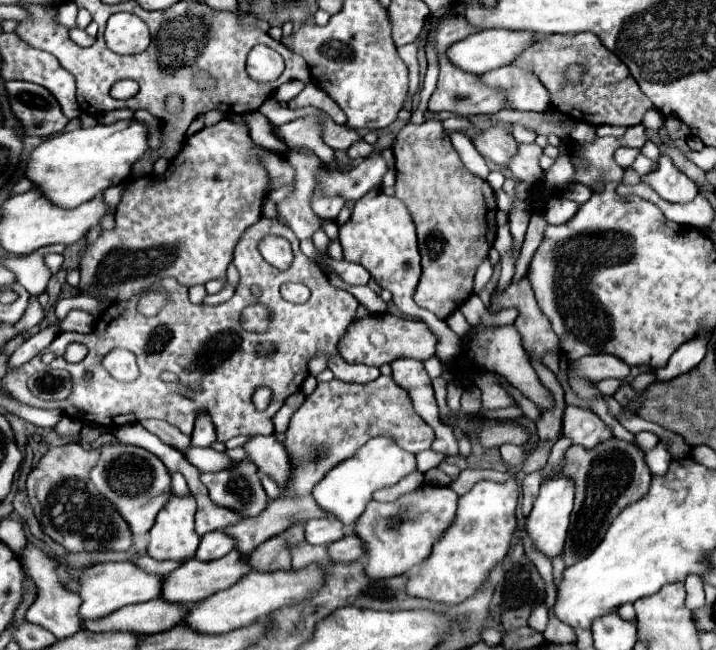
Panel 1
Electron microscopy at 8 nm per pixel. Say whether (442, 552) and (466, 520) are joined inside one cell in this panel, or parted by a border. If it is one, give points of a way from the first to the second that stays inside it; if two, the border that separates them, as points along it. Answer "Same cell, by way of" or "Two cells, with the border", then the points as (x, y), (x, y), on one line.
Same cell, by way of (456, 537)

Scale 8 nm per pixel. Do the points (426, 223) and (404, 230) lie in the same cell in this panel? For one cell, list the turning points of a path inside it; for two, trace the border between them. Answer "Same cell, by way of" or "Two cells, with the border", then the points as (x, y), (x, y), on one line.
Two cells, with the border (395, 196), (407, 206), (416, 227), (422, 274), (414, 294), (414, 301), (419, 307), (423, 308)

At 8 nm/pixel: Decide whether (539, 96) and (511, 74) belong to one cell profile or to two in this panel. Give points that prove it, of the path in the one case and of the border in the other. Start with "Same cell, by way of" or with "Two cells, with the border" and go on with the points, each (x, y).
Same cell, by way of (529, 79)

